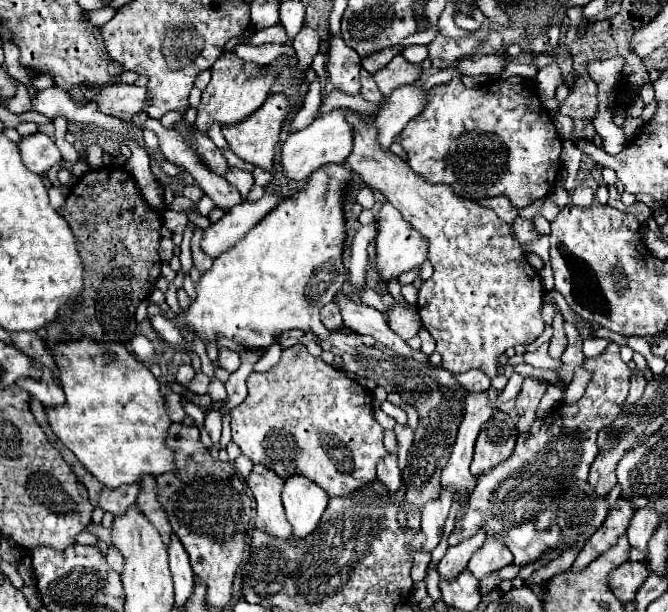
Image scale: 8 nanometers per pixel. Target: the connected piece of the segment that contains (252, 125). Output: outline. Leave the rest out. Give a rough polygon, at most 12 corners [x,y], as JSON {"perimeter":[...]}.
{"perimeter":[[271,94],[247,120],[223,128],[245,162],[273,168],[285,94]]}

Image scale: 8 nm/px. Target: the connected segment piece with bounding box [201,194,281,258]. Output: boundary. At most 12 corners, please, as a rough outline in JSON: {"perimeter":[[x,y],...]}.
{"perimeter":[[267,194],[231,208],[205,228],[201,248],[217,258],[281,198]]}

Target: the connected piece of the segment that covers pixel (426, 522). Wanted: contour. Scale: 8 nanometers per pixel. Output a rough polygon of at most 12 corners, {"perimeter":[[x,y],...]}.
{"perimeter":[[441,488],[439,500],[423,506],[423,552],[439,544],[455,492]]}

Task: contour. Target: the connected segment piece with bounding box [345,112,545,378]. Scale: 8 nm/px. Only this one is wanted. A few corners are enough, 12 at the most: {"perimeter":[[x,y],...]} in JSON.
{"perimeter":[[355,124],[345,164],[429,242],[417,306],[449,372],[535,342],[511,224]]}

